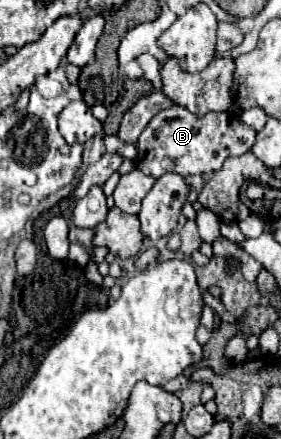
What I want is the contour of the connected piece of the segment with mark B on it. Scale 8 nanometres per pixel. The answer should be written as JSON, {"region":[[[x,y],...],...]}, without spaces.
{"region":[[[172,106],[160,110],[140,134],[136,144],[136,168],[146,176],[160,178],[168,172],[176,172],[180,176],[190,174],[210,174],[222,168],[222,162],[230,156],[242,156],[250,150],[256,140],[256,132],[248,126],[242,126],[236,112],[210,112],[202,118],[182,110],[180,106]]]}

